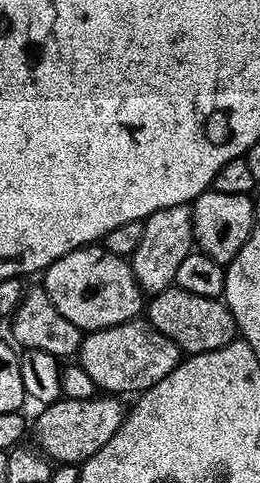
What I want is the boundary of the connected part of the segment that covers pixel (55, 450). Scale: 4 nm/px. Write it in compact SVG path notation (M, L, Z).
M118 397L60 398L51 402L38 419L38 439L58 465L78 465L94 455L122 426L124 406Z

